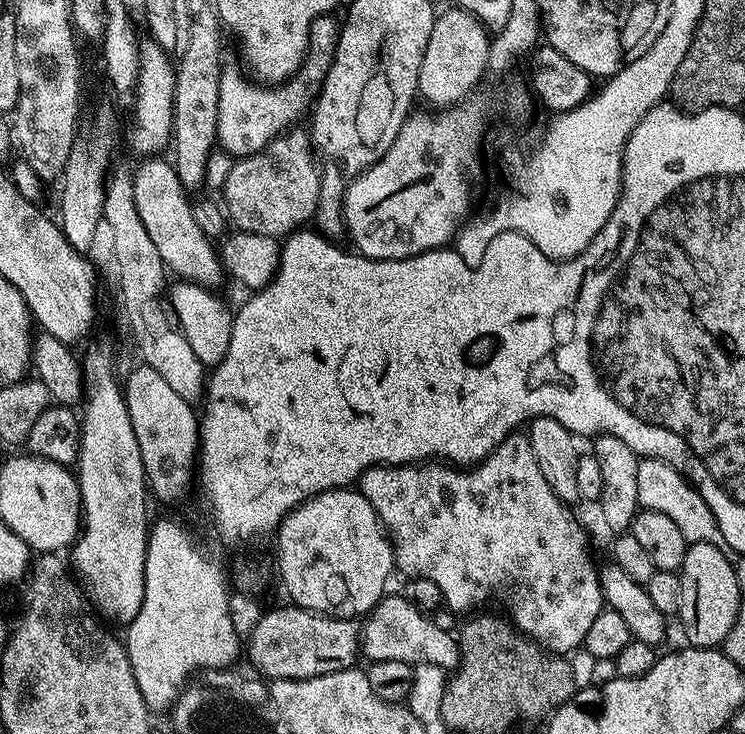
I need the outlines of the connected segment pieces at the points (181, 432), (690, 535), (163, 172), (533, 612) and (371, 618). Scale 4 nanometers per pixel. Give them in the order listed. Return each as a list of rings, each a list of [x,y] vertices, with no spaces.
[[[140,362],[137,363],[137,368],[129,374],[128,377],[123,377],[122,380],[122,391],[124,393],[124,401],[126,402],[126,410],[130,414],[130,426],[134,426],[134,438],[138,438],[138,450],[142,454],[142,466],[144,467],[144,474],[146,477],[147,487],[160,500],[180,500],[188,492],[188,483],[193,483],[194,473],[198,468],[198,445],[200,443],[200,428],[198,425],[198,412],[189,401],[182,399],[177,392],[171,388],[171,386],[163,380],[157,372],[152,369],[148,364]]]
[[[641,459],[638,466],[638,502],[641,509],[649,508],[658,510],[658,514],[666,514],[666,518],[670,518],[678,530],[682,530],[689,542],[725,547],[722,530],[718,530],[718,522],[710,506],[706,506],[702,494],[684,479],[683,474],[674,470],[674,466],[661,460]]]
[[[164,158],[141,159],[139,161],[140,165],[135,165],[132,174],[134,206],[138,210],[138,215],[146,228],[146,233],[150,234],[150,239],[154,242],[158,254],[161,255],[161,261],[165,269],[171,275],[173,272],[176,278],[179,278],[181,281],[189,284],[198,284],[201,288],[209,290],[219,289],[219,284],[226,280],[226,273],[224,265],[220,263],[217,249],[214,247],[213,241],[209,240],[206,234],[202,234],[202,230],[198,230],[198,225],[194,222],[192,203],[185,190],[181,188],[173,165],[167,159],[166,161],[160,159]]]
[[[513,434],[506,437],[485,460],[481,460],[479,464],[469,467],[467,470],[449,466],[444,462],[421,462],[399,466],[380,464],[376,468],[367,468],[359,478],[358,491],[370,502],[370,506],[375,510],[376,517],[380,520],[388,539],[392,542],[395,567],[399,571],[401,568],[405,572],[403,575],[408,578],[413,576],[430,578],[430,582],[434,582],[434,586],[438,586],[444,604],[447,607],[452,607],[456,612],[471,613],[475,609],[472,607],[482,603],[484,596],[493,596],[494,599],[504,603],[505,610],[503,609],[503,611],[510,617],[511,623],[529,640],[536,641],[541,648],[549,653],[568,654],[564,652],[572,652],[575,648],[581,647],[586,630],[590,630],[590,622],[594,622],[594,618],[598,618],[598,614],[605,607],[598,568],[597,565],[592,565],[592,556],[588,553],[588,540],[584,537],[579,522],[572,520],[571,514],[568,513],[571,512],[569,505],[562,503],[554,494],[554,490],[550,490],[550,486],[546,486],[546,478],[542,478],[542,470],[538,470],[538,462],[534,462],[534,454],[530,450],[530,444],[525,435]]]
[[[385,595],[367,616],[363,617],[360,629],[359,651],[368,662],[385,660],[411,666],[429,664],[441,670],[455,670],[460,664],[460,642],[440,624],[432,621],[431,615],[419,612],[403,595]]]

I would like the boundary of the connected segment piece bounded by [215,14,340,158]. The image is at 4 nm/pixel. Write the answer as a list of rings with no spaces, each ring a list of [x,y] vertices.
[[[329,14],[319,16],[313,21],[308,30],[308,50],[304,54],[304,61],[301,62],[295,76],[279,86],[257,86],[251,79],[243,80],[236,72],[221,71],[220,84],[217,86],[215,143],[228,156],[243,158],[253,156],[258,151],[257,145],[243,144],[240,139],[255,130],[256,123],[260,120],[260,108],[265,108],[272,115],[268,120],[267,135],[275,138],[289,131],[299,121],[296,119],[313,107],[316,97],[320,94],[320,86],[334,62],[336,43],[340,37],[340,24],[334,17],[335,15]]]

